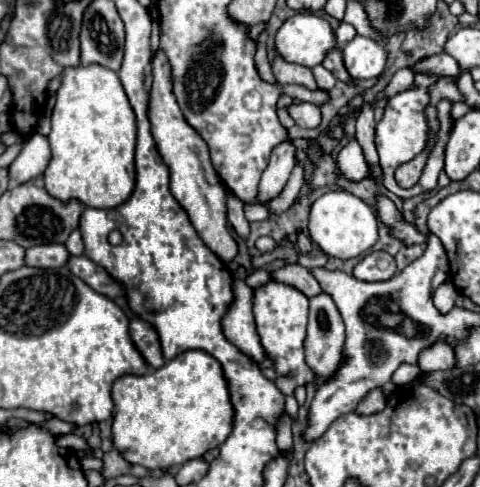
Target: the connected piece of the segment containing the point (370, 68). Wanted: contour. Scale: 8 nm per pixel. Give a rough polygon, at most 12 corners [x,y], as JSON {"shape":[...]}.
{"shape":[[366,36],[342,48],[346,70],[356,80],[378,78],[388,52]]}

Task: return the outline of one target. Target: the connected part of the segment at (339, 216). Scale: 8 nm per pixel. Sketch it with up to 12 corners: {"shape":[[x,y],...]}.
{"shape":[[350,192],[310,210],[310,238],[350,260],[378,240],[374,210]]}

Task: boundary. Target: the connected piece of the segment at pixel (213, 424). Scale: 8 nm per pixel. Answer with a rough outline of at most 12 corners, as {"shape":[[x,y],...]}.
{"shape":[[188,350],[118,378],[114,448],[148,470],[232,432],[220,362]]}

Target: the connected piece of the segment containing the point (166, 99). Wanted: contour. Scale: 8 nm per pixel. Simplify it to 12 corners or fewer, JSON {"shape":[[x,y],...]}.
{"shape":[[162,50],[150,124],[170,190],[228,264],[238,246],[208,144],[184,120]]}

